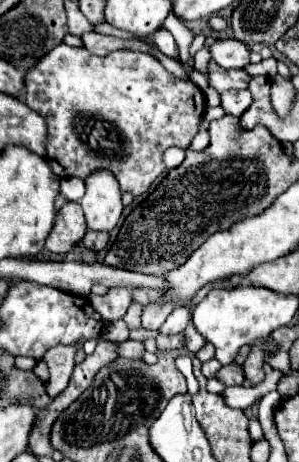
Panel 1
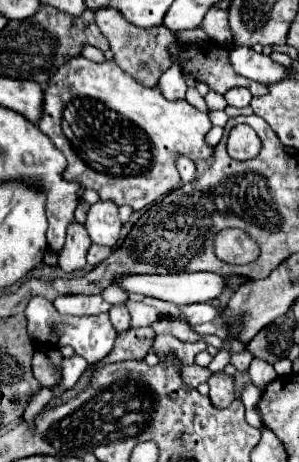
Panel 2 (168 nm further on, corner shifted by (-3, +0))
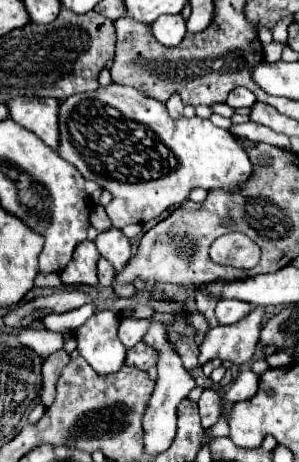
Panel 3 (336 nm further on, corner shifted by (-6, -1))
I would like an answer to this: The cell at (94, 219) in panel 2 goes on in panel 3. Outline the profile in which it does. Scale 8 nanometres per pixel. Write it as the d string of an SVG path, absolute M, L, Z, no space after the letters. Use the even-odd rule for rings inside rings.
M107 230L101 232L95 240L99 254L109 260L115 268L115 272L121 272L127 262L131 260L131 244L129 240L123 236L121 230Z

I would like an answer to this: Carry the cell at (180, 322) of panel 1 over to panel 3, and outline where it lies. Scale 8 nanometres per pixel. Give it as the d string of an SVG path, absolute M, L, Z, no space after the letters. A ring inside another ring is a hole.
M219 300L215 312L219 318L219 324L237 324L239 320L243 320L249 312L253 310L253 306L249 302L241 302L241 300Z

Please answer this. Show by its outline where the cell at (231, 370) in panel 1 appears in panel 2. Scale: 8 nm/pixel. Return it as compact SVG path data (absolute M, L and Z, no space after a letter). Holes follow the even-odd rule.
M220 371L220 373L214 373L210 379L208 379L208 385L210 385L210 399L216 407L228 407L234 399L234 377Z

